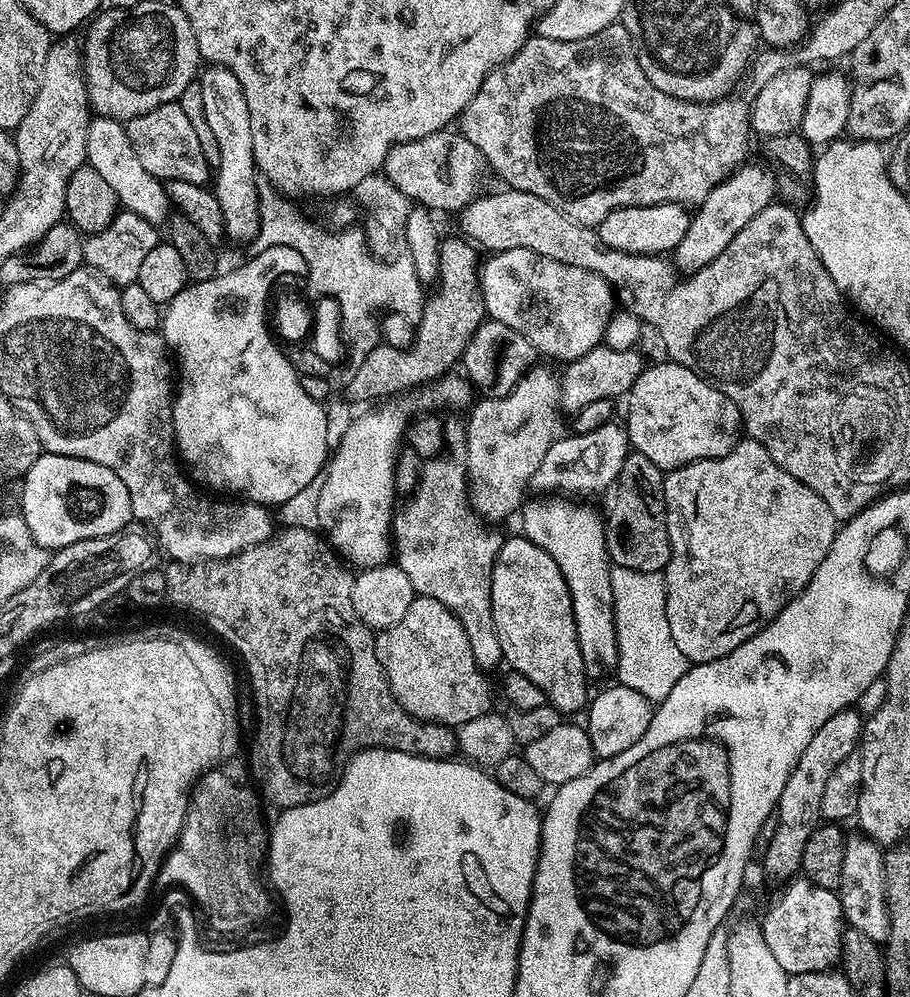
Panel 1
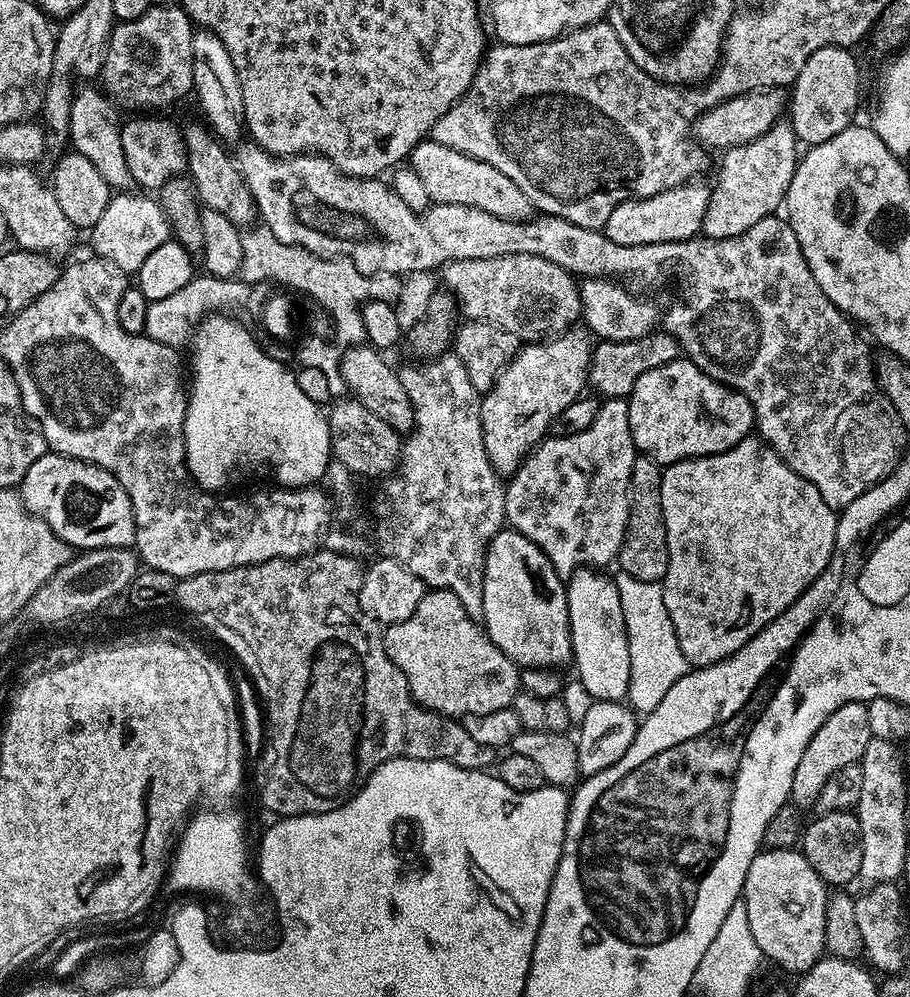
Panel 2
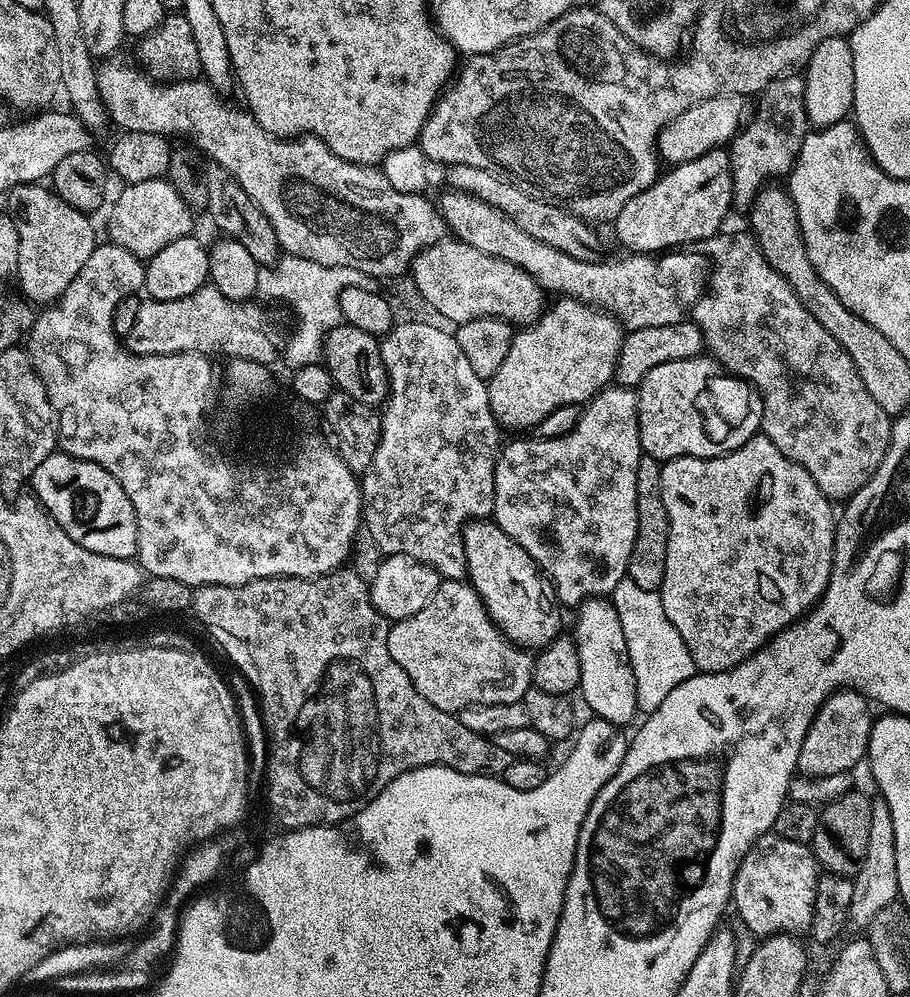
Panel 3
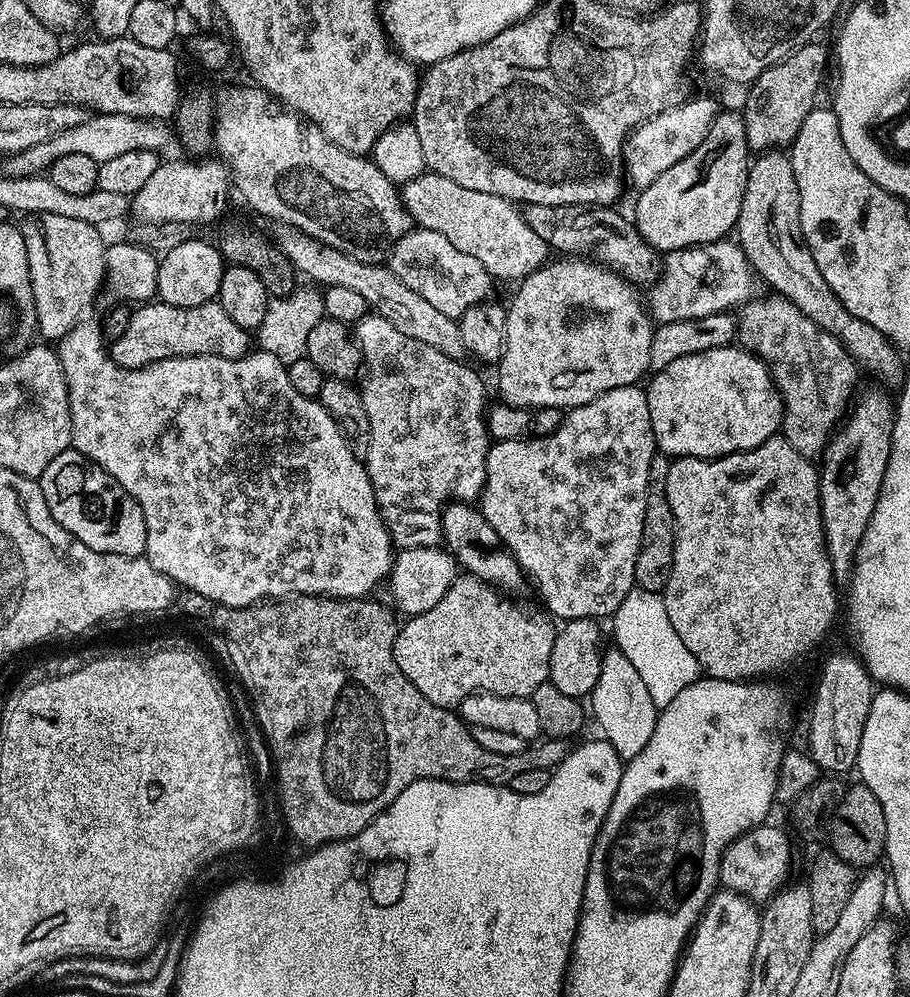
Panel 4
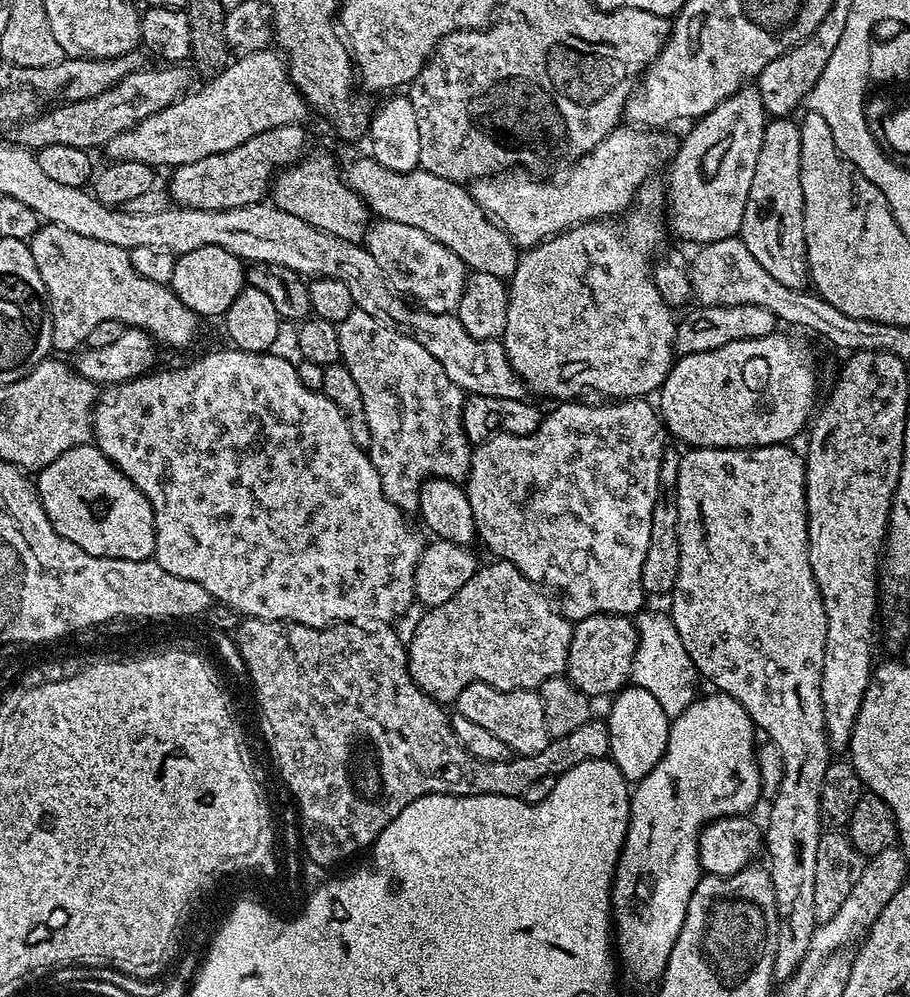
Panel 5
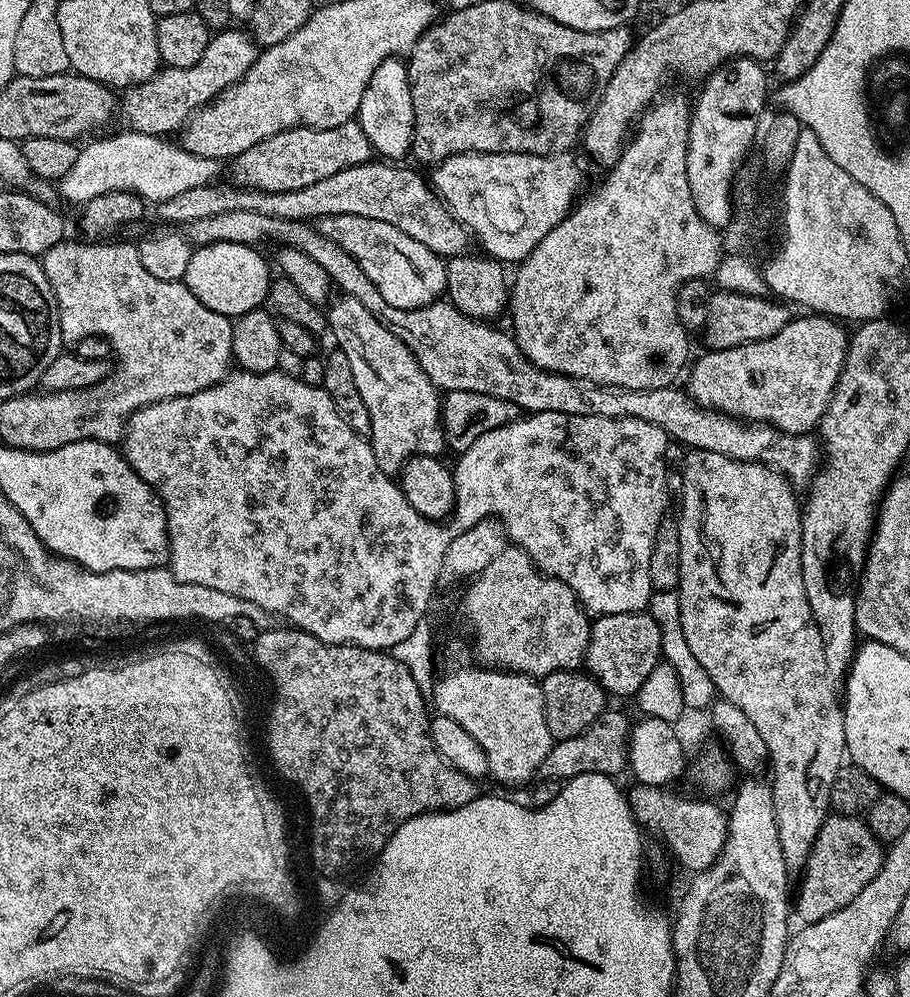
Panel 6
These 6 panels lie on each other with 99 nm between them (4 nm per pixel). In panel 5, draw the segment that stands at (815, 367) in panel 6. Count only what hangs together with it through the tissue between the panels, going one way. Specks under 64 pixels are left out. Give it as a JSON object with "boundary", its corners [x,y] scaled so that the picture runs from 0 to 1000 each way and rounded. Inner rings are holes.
{"boundary":[[[857,336],[812,341],[789,351],[747,357],[723,390],[723,416],[733,436],[756,445],[752,447],[757,450],[836,449],[870,443],[889,424],[890,407],[897,395],[897,373],[892,370],[891,359],[877,346]]]}

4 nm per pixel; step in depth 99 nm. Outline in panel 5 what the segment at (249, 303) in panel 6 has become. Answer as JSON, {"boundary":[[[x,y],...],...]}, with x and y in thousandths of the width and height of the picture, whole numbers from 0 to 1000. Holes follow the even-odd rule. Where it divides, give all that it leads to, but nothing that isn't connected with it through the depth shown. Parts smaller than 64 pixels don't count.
{"boundary":[[[222,247],[222,251],[209,251],[209,255],[193,258],[187,292],[219,318],[245,318],[246,312],[262,299],[270,287],[269,266],[257,255],[244,251],[244,247]]]}

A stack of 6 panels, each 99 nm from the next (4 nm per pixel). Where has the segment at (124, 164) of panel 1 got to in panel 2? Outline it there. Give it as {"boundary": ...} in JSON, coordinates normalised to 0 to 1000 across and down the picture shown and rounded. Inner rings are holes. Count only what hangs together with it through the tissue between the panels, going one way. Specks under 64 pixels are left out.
{"boundary":[[[85,87],[79,93],[74,139],[79,140],[78,147],[82,152],[99,158],[108,175],[116,179],[120,189],[124,191],[144,190],[147,184],[143,175],[143,166],[138,166],[138,156],[134,154],[134,134],[132,133],[134,116],[127,113],[129,105],[109,87],[90,87],[95,88]]]}

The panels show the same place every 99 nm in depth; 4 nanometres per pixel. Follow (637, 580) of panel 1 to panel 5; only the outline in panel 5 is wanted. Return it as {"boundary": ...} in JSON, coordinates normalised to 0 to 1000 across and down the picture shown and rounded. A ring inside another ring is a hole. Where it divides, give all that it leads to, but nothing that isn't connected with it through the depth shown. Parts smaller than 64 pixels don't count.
{"boundary":[[[704,613],[697,622],[701,641],[693,681],[700,689],[719,696],[719,700],[723,700],[723,708],[727,708],[734,719],[742,720],[766,701],[767,675],[758,656],[754,656],[754,648],[749,648],[749,640],[745,640],[737,617],[712,613]]]}

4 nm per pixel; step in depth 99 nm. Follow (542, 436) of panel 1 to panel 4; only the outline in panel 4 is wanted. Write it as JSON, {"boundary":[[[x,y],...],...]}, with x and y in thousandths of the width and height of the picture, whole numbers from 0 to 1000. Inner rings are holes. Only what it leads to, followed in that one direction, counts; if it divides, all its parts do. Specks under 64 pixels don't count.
{"boundary":[[[611,259],[576,278],[566,289],[563,306],[556,309],[554,354],[547,362],[549,378],[545,381],[553,404],[577,411],[627,411],[666,395],[666,391],[699,385],[702,377],[713,372],[719,325],[704,298],[699,298],[700,290],[685,277],[642,259]]]}

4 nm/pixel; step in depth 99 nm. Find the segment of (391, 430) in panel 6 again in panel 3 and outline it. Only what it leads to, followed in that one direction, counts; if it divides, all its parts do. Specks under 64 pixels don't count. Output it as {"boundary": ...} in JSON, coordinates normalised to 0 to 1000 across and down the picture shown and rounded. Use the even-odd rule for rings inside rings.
{"boundary":[[[448,321],[445,325],[432,324],[431,329],[418,341],[420,363],[426,376],[426,400],[420,406],[418,418],[418,442],[411,451],[411,459],[407,467],[398,475],[396,481],[396,498],[398,499],[398,530],[407,541],[413,545],[413,550],[422,558],[449,558],[459,564],[477,571],[484,579],[490,582],[508,582],[514,576],[514,561],[510,551],[510,527],[524,520],[541,518],[543,508],[543,471],[545,458],[552,448],[552,430],[546,425],[538,411],[536,386],[516,367],[512,355],[508,355],[508,347],[503,347],[500,336],[488,329],[478,329],[466,321]]]}

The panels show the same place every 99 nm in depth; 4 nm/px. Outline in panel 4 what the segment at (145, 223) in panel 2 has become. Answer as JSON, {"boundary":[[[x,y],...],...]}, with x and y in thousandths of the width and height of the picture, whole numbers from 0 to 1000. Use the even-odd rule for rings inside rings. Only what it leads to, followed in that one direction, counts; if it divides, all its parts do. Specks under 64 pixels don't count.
{"boundary":[[[207,158],[198,160],[181,159],[169,171],[169,176],[160,182],[160,187],[152,191],[149,196],[144,198],[143,213],[152,220],[159,221],[163,225],[229,225],[242,217],[246,204],[251,201],[251,189],[253,193],[253,174],[245,163],[224,164],[229,162],[212,162]]]}

